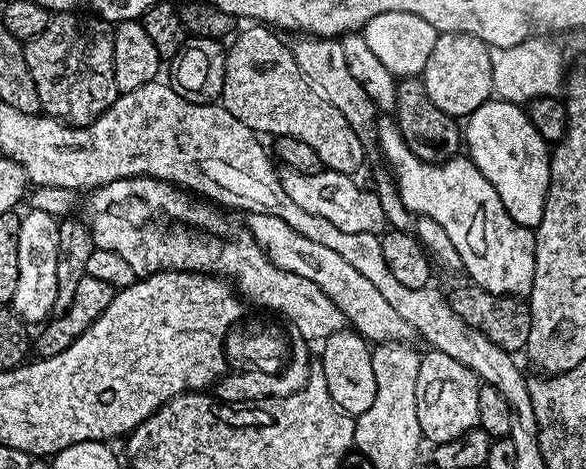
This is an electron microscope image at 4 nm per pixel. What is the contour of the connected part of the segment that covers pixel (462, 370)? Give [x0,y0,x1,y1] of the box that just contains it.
[416,351,482,446]

